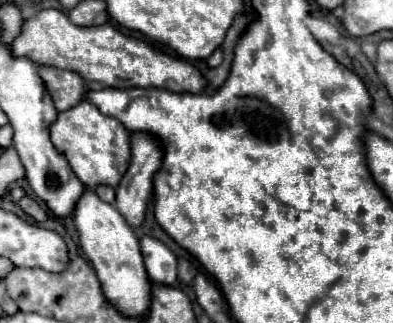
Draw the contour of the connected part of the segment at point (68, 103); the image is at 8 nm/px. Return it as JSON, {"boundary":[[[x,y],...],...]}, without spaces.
{"boundary":[[[41,65],[39,75],[43,77],[43,81],[51,93],[57,111],[67,111],[67,109],[75,107],[89,91],[89,85],[85,83],[85,79],[73,71]]]}

